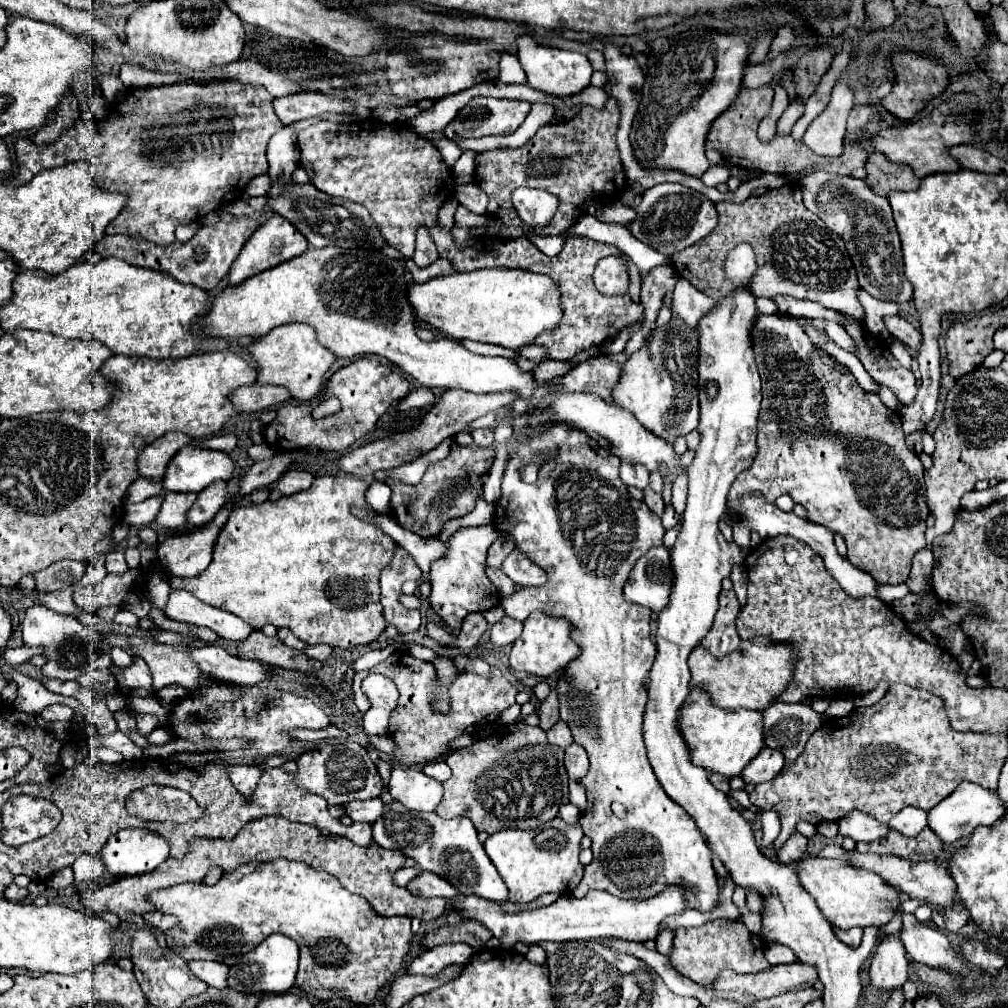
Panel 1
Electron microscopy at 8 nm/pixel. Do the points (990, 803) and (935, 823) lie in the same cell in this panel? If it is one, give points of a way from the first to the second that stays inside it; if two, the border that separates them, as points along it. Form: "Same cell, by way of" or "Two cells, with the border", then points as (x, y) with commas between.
Same cell, by way of (989, 802)

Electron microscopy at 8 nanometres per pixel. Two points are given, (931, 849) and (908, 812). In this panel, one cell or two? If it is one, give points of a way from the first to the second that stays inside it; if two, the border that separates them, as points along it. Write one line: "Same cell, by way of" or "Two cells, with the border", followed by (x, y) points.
Two cells, with the border (890, 830), (901, 832), (902, 834), (904, 834), (904, 836), (907, 837), (917, 837), (917, 835), (920, 835), (921, 831), (924, 831), (928, 826)

